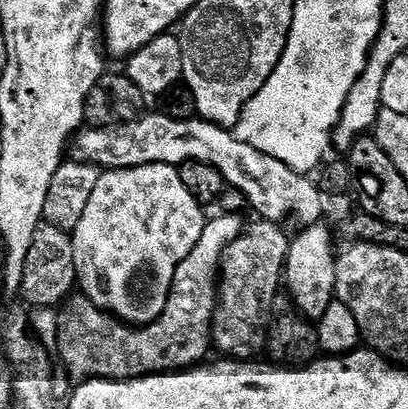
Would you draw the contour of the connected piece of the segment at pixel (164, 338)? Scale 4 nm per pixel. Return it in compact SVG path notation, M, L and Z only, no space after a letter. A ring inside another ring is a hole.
M221 212L205 224L202 231L202 239L182 259L178 271L174 275L172 290L166 303L166 311L154 323L143 327L125 325L123 321L105 313L98 308L89 297L72 295L68 297L63 306L64 314L56 325L56 345L60 348L60 357L68 364L68 373L76 379L107 379L110 381L133 381L135 377L146 377L154 373L170 373L183 371L196 366L205 360L204 357L212 345L212 319L216 316L218 304L218 278L220 276L220 261L224 258L226 247L234 243L246 228L243 216L235 213Z

